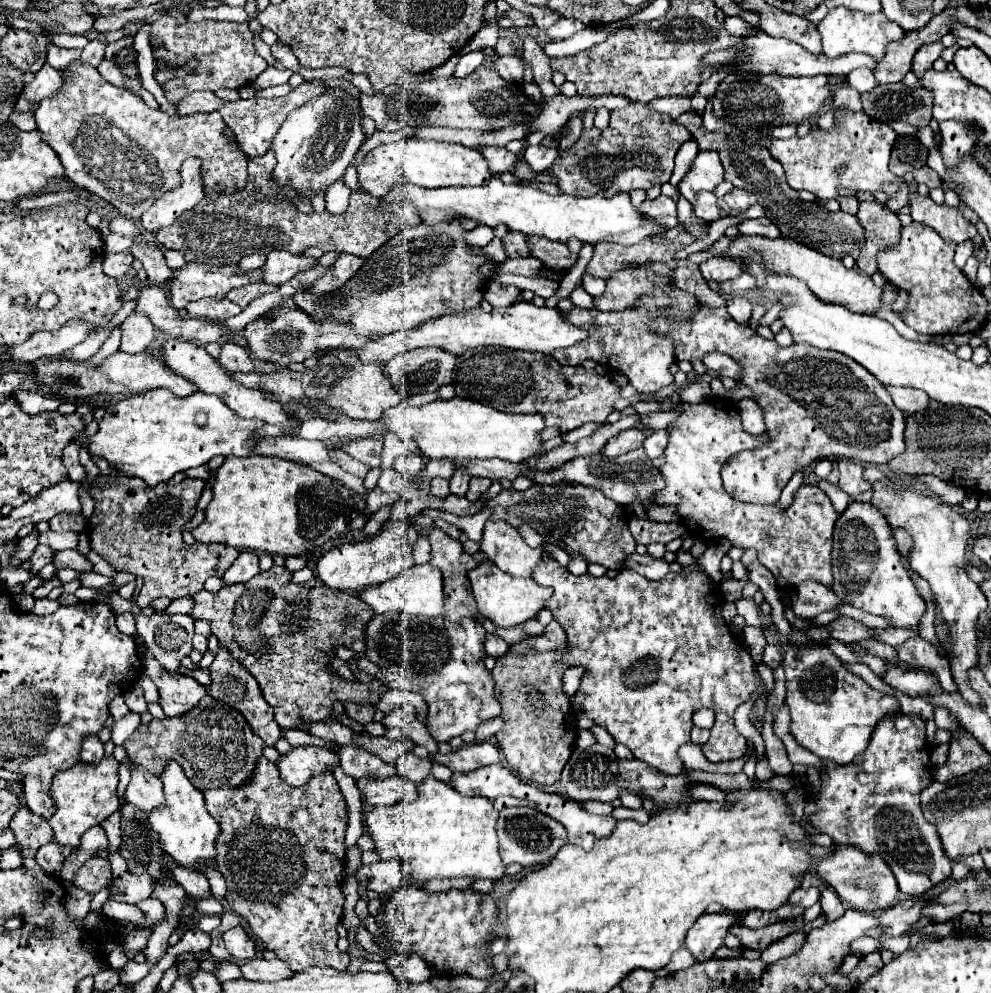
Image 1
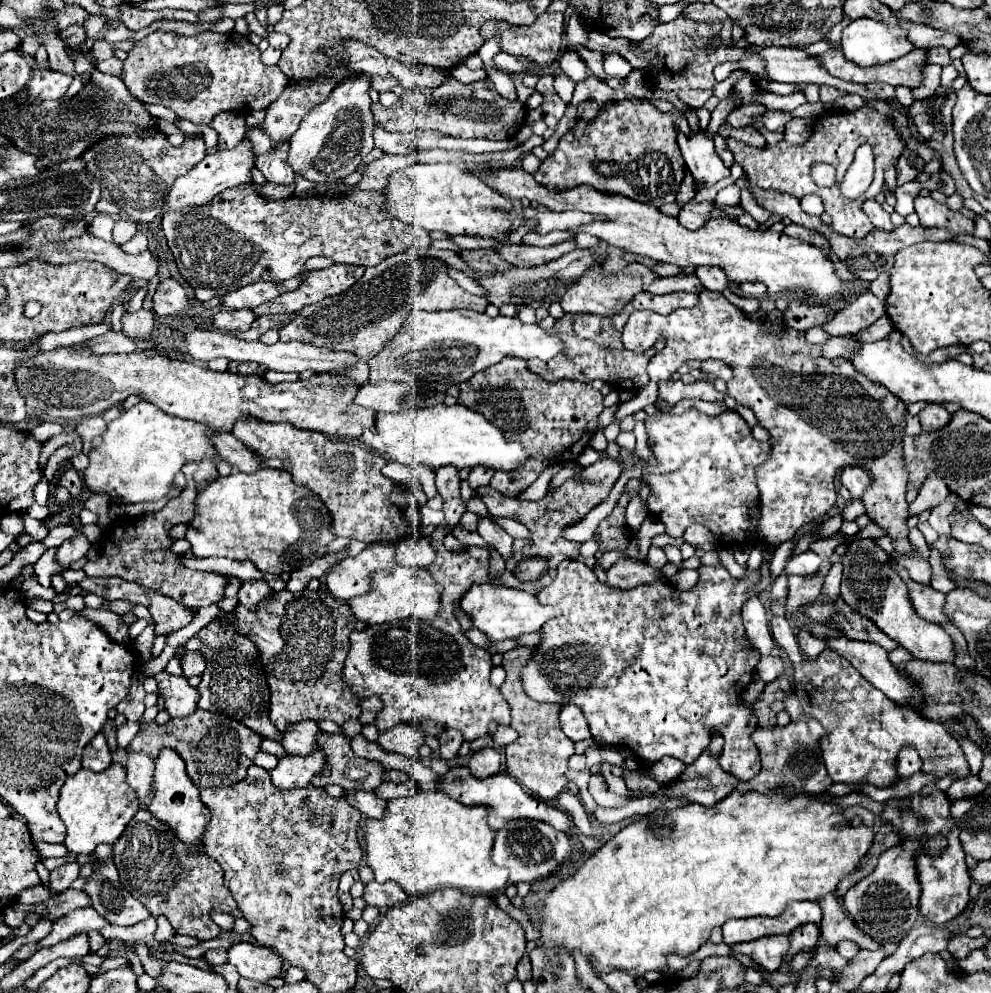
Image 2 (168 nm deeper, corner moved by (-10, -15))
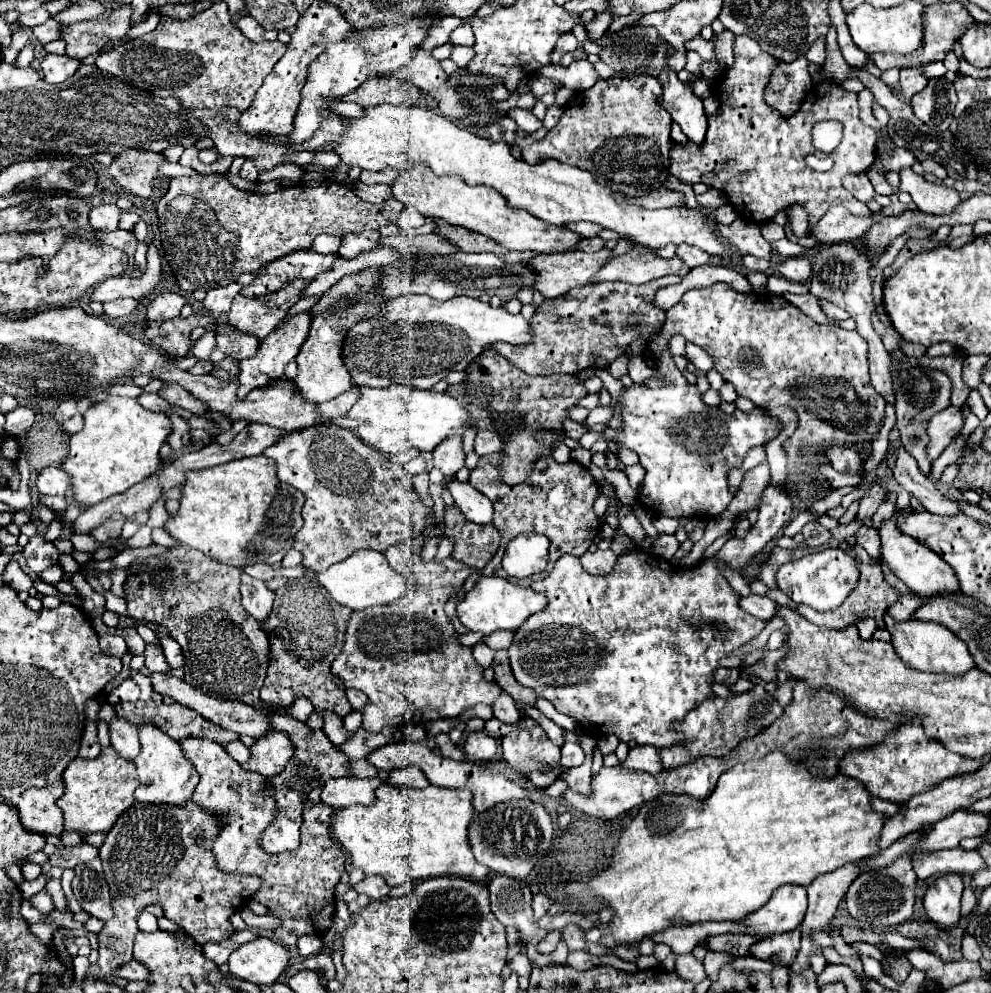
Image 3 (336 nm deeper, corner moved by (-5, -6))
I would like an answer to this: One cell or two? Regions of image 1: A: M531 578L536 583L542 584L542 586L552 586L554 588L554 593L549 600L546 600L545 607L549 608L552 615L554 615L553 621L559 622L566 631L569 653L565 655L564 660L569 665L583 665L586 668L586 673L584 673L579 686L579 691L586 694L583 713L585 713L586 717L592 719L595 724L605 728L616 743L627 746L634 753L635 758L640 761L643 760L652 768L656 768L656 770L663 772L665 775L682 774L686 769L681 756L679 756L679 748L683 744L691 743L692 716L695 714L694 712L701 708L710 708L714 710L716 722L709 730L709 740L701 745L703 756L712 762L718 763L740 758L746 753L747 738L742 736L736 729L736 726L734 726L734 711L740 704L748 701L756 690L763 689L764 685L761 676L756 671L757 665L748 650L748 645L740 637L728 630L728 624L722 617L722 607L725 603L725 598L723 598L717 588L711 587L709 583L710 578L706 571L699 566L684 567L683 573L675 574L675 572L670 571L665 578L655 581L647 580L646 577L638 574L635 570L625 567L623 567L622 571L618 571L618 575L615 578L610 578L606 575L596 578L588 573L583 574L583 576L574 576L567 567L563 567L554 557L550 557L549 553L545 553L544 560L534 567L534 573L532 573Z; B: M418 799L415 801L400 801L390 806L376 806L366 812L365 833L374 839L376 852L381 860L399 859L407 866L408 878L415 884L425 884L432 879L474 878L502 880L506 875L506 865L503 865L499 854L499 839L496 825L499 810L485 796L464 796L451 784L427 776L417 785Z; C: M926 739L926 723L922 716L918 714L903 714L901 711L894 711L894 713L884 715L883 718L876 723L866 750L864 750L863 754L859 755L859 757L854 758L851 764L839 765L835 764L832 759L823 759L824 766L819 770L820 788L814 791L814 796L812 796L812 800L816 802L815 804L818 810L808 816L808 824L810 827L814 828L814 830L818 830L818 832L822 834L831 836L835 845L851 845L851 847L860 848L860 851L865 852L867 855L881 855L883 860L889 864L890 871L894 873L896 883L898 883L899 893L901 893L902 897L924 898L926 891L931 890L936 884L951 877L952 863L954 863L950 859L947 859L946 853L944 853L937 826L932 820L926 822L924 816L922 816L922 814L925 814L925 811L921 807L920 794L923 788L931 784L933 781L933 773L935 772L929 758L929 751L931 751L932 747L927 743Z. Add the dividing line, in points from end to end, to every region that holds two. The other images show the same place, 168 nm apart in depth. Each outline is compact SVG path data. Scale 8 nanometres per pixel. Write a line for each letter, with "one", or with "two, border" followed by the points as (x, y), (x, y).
A: one
B: one
C: one

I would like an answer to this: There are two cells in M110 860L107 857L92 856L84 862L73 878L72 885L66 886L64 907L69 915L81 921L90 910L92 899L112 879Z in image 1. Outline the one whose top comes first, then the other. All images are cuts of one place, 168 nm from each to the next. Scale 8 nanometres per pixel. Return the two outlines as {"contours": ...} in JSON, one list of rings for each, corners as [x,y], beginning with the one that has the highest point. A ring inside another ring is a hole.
{"contours":[[[[94,855],[88,858],[78,870],[72,885],[96,895],[103,886],[109,885],[113,880],[110,866],[110,860],[107,857]]],[[[68,885],[65,889],[64,907],[69,910],[69,915],[77,921],[81,921],[90,910],[90,905],[95,894],[86,892],[76,885]]]]}

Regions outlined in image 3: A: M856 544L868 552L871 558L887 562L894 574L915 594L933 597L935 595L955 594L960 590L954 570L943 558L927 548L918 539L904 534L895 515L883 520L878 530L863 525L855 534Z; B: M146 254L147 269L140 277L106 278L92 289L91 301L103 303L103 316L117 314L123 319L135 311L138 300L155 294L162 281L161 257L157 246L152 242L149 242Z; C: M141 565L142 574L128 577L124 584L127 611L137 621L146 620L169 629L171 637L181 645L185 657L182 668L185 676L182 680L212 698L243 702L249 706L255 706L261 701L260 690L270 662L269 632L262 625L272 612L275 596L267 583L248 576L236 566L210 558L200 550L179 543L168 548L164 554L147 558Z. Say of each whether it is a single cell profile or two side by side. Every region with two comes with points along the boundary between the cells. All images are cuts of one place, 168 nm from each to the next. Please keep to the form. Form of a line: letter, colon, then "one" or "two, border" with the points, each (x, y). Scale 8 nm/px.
A: two, border (878, 530), (880, 545), (881, 559)
B: two, border (137, 300), (133, 297), (119, 297), (103, 303)
C: two, border (242, 571), (239, 577), (241, 605), (261, 625)

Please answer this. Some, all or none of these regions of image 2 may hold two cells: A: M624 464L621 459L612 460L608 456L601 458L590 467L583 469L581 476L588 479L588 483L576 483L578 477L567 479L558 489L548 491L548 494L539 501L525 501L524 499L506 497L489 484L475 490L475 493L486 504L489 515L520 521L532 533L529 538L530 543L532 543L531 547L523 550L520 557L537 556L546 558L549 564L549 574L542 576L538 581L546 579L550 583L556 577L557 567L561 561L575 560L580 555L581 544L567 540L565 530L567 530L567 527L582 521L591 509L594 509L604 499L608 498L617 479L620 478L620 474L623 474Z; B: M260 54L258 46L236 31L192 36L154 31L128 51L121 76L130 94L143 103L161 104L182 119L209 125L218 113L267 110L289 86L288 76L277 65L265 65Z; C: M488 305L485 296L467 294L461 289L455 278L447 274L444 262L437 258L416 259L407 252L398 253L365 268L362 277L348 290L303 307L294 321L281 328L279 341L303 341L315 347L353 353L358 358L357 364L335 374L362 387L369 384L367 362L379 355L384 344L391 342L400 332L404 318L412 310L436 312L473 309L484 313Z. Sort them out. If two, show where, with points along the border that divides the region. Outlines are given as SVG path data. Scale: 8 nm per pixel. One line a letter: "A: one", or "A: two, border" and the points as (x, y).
A: one
B: one
C: one

